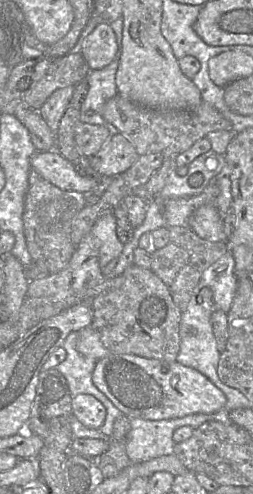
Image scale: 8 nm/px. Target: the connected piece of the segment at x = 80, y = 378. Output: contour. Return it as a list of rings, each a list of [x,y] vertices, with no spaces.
[[[73,331],[67,336],[63,345],[66,358],[56,368],[66,377],[72,398],[79,394],[91,394],[105,406],[106,418],[99,431],[111,437],[114,422],[123,413],[93,383],[92,376],[97,360],[86,357],[77,350],[79,336],[79,331]]]

